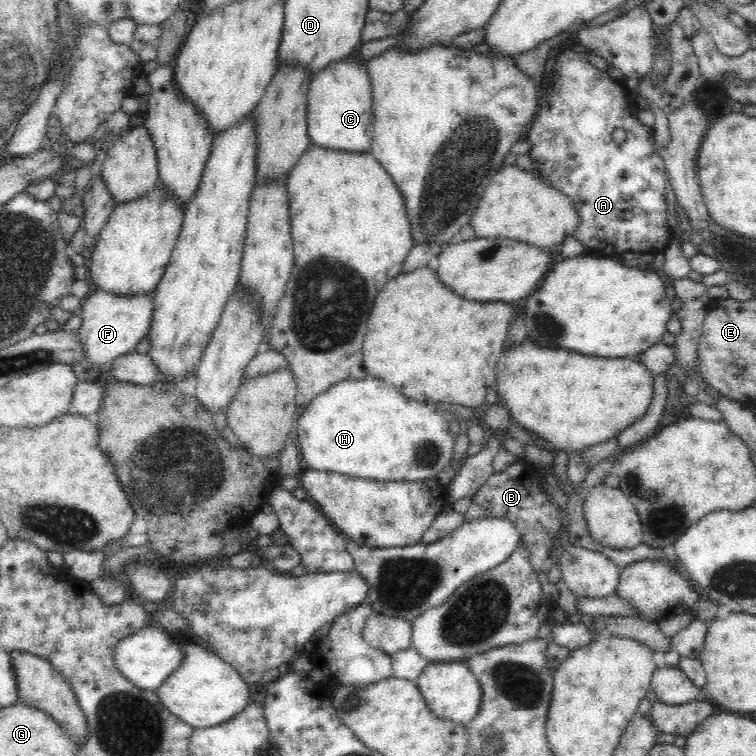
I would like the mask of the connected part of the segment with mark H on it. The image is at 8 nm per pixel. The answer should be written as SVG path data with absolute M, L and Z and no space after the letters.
M368 374L358 380L343 380L332 384L328 390L316 395L310 404L304 406L296 423L300 454L308 468L386 482L436 477L448 467L455 442L450 436L447 415L433 406L424 406L402 396L394 386Z

